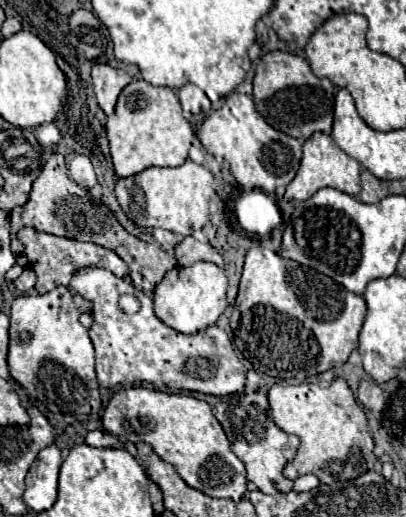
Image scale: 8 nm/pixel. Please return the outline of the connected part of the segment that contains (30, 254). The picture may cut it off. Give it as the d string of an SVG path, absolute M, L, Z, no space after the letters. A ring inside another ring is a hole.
M22 228L18 232L20 242L26 246L26 258L30 262L30 268L36 272L38 280L36 280L36 290L40 294L56 288L56 286L70 286L70 274L74 274L76 270L84 268L84 266L94 266L94 268L104 268L110 270L114 276L128 276L128 266L126 262L112 250L102 248L98 244L90 244L90 242L78 242L78 240L70 240L70 238L60 238L60 236L52 236L52 234L40 234L32 228Z

